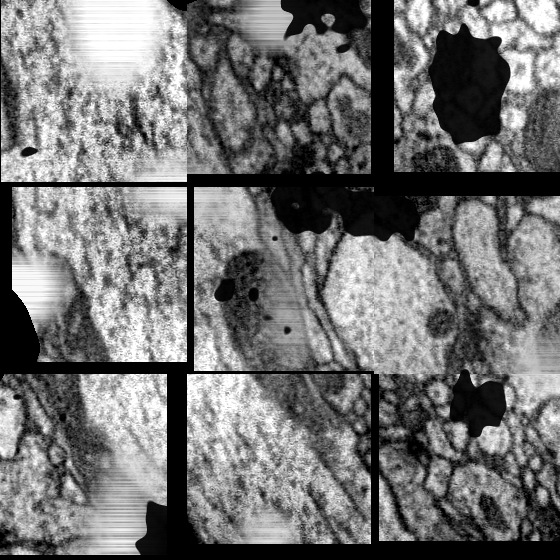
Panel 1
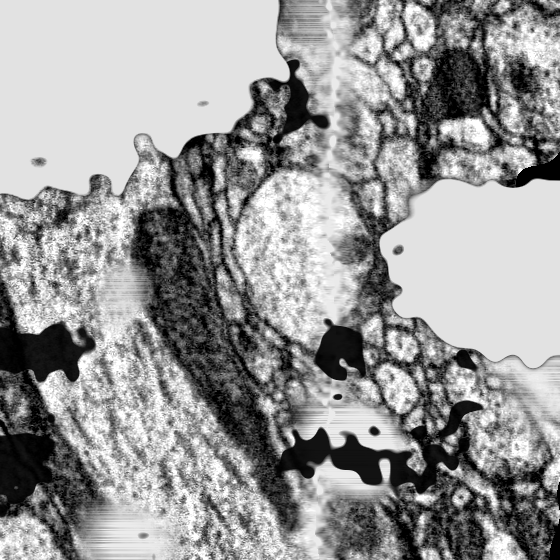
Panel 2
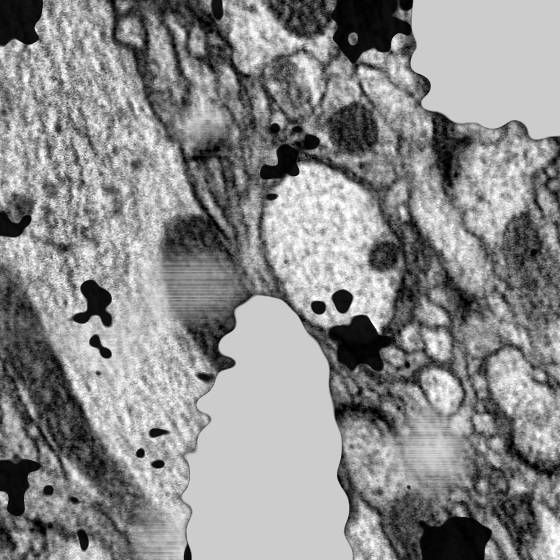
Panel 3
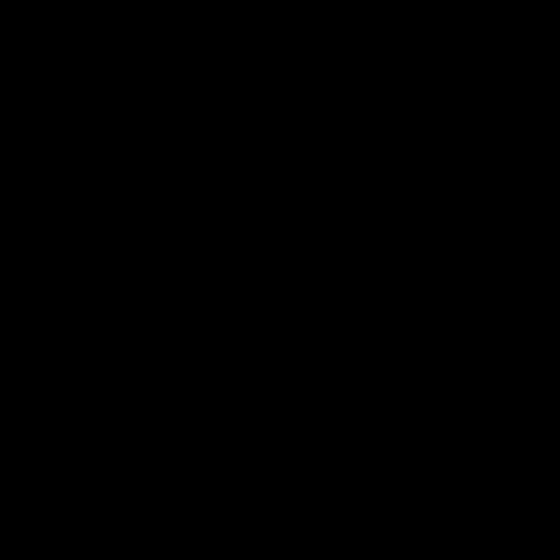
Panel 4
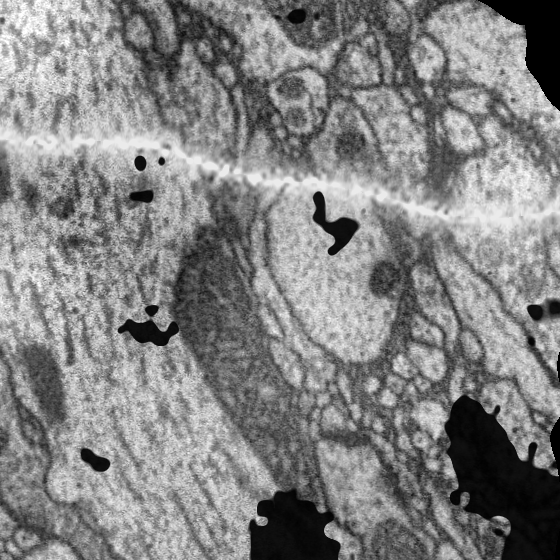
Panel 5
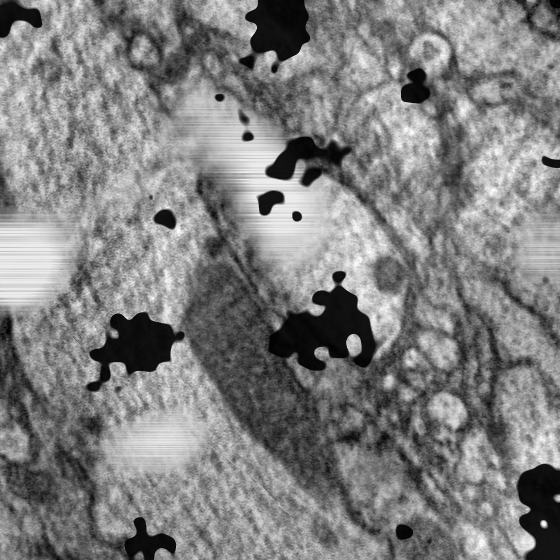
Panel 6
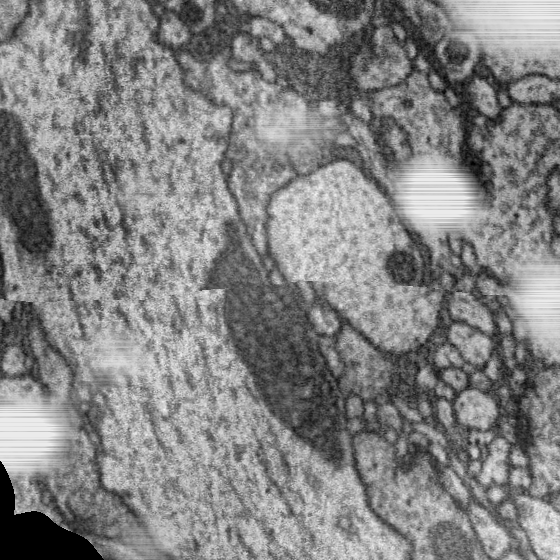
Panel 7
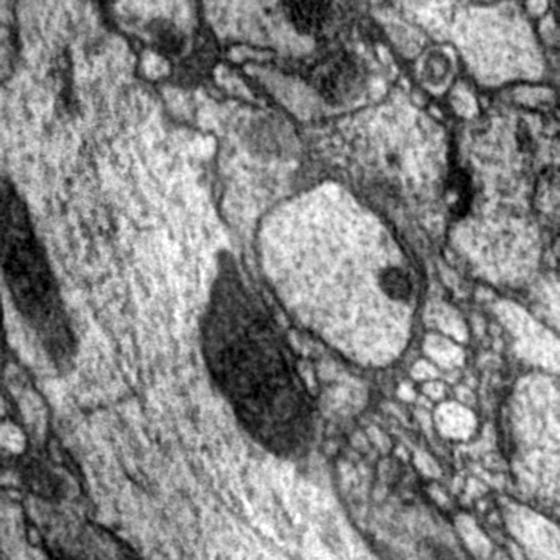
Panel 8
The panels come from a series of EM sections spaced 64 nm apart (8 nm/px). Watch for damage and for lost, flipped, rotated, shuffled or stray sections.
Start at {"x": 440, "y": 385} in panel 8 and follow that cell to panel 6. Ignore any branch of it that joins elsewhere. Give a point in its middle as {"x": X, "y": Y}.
{"x": 417, "y": 380}

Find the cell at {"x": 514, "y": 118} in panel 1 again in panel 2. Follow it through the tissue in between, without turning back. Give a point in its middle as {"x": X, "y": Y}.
{"x": 424, "y": 69}

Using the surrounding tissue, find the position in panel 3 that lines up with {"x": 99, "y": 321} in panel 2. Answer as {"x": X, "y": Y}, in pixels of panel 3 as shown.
{"x": 135, "y": 334}

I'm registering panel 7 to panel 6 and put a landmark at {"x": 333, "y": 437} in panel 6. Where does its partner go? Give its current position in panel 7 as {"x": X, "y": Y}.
{"x": 362, "y": 429}

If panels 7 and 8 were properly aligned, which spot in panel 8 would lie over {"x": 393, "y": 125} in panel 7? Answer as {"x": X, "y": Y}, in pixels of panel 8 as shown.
{"x": 379, "y": 142}

